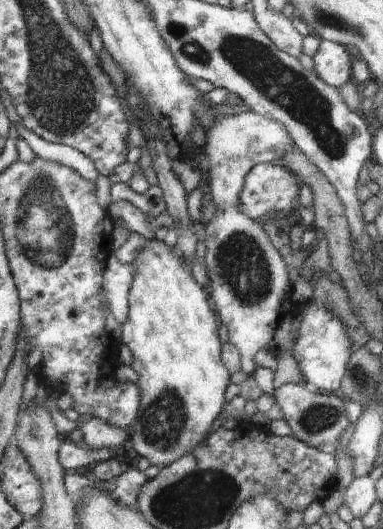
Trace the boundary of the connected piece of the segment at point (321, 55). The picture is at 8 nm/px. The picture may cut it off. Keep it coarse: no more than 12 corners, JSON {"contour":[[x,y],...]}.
{"contour":[[322,39],[313,72],[329,86],[353,80],[345,46]]}

